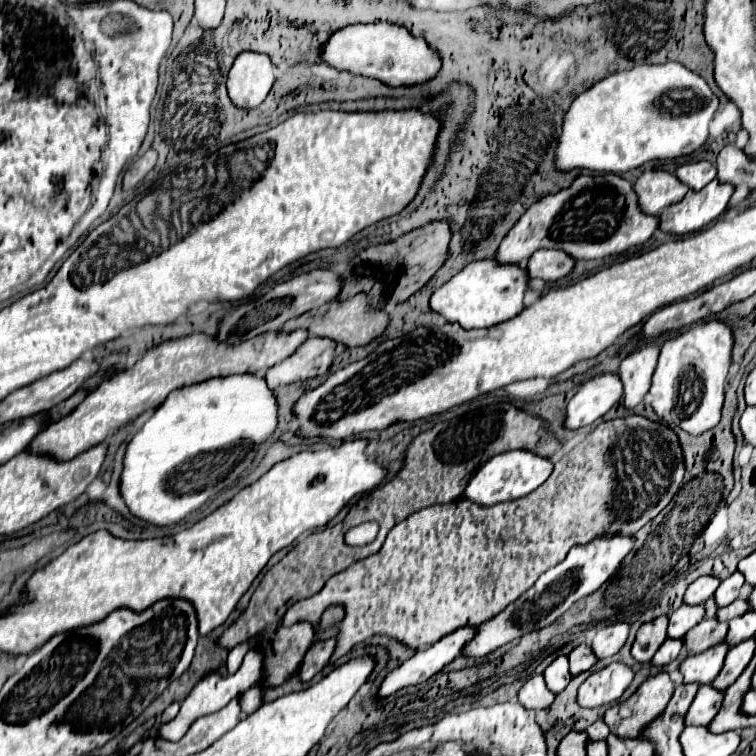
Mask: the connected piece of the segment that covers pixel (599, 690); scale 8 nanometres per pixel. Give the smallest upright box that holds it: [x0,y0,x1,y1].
[579,662,633,708]

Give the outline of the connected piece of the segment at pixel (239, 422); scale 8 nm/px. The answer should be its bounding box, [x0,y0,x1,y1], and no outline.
[119,376,277,526]

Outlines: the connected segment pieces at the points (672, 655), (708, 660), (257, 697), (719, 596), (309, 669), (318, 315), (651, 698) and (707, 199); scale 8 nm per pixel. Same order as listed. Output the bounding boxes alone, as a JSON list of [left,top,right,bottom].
[[651,638,683,666],[681,642,729,684],[239,686,261,714],[715,572,745,606],[299,640,335,682],[277,294,389,348],[605,672,673,740],[661,182,735,234]]

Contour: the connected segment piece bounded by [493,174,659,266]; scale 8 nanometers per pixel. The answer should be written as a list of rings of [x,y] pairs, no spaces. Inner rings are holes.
[[[597,174],[597,176],[579,176],[575,182],[557,194],[549,194],[541,198],[537,204],[533,204],[519,220],[517,224],[507,232],[507,236],[501,240],[495,260],[497,264],[519,264],[525,266],[529,256],[539,248],[553,248],[567,252],[573,260],[597,260],[611,254],[625,252],[631,246],[645,244],[653,232],[659,228],[659,216],[643,214],[637,206],[637,194],[633,192],[633,186],[623,180],[617,174]]]

